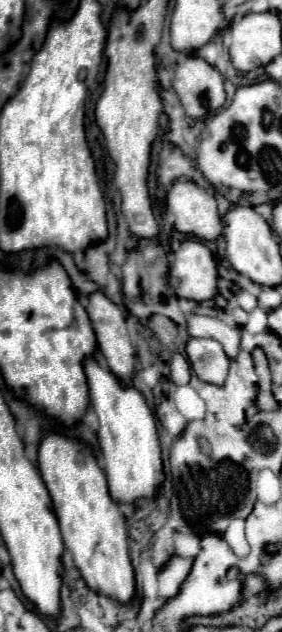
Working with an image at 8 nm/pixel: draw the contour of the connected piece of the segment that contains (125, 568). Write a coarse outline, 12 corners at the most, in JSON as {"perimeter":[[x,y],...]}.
{"perimeter":[[39,443],[63,543],[89,589],[135,593],[125,515],[87,443]]}

